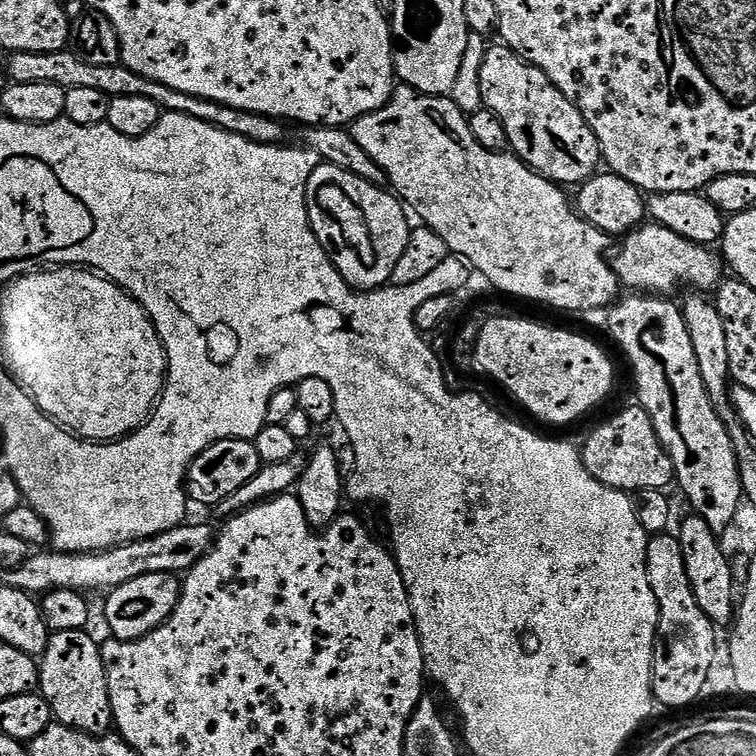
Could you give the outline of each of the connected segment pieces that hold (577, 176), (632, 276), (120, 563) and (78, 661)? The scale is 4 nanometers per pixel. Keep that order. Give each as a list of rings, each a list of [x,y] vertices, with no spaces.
[[[489,47],[481,68],[481,98],[483,107],[489,108],[491,112],[498,114],[498,118],[502,118],[502,126],[506,126],[509,149],[529,168],[533,168],[547,180],[553,180],[561,186],[569,186],[568,184],[579,186],[587,182],[590,177],[597,175],[602,157],[596,136],[590,130],[586,118],[582,118],[579,110],[552,85],[550,78],[546,78],[542,70],[527,64],[522,57],[508,48]]]
[[[645,222],[639,228],[632,229],[623,237],[621,244],[624,245],[616,260],[614,256],[614,267],[616,278],[625,289],[668,298],[679,288],[712,294],[722,283],[722,260],[717,253],[717,257],[712,253],[715,251],[711,247],[690,242],[682,238],[682,234],[674,234],[674,230],[666,230],[655,222]]]
[[[185,522],[166,530],[157,536],[151,536],[145,540],[135,540],[129,544],[123,544],[117,548],[109,548],[106,552],[60,552],[60,588],[86,590],[84,588],[104,588],[111,590],[130,582],[134,578],[142,578],[142,574],[187,574],[196,563],[201,560],[214,543],[214,528],[208,524],[191,524]]]
[[[66,630],[65,632],[52,632],[48,637],[48,645],[43,656],[39,657],[40,682],[39,695],[48,701],[52,707],[52,715],[59,723],[67,728],[76,728],[80,732],[104,734],[113,727],[112,707],[108,697],[108,683],[106,682],[106,670],[102,662],[100,644],[91,636],[88,630]]]

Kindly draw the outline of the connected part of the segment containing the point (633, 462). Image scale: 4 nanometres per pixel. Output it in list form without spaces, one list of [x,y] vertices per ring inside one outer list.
[[[639,406],[624,408],[605,424],[598,425],[582,444],[582,455],[589,474],[619,492],[635,494],[655,488],[664,490],[674,480],[672,463],[650,422],[650,414]]]

